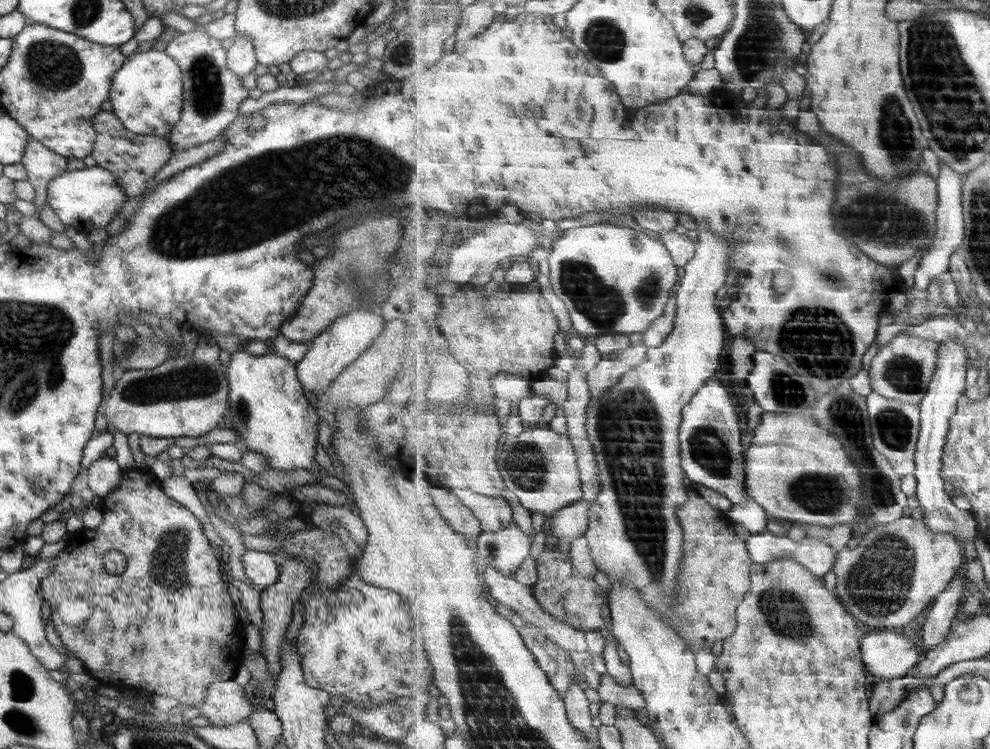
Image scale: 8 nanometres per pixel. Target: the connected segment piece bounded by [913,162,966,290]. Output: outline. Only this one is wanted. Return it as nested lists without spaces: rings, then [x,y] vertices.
[[[940,162],[939,165],[939,175],[936,179],[939,193],[938,232],[935,234],[934,244],[930,246],[929,250],[925,251],[915,272],[913,287],[917,290],[927,290],[933,278],[949,270],[951,254],[953,254],[953,252],[960,252],[960,246],[966,237],[963,204],[964,176],[955,172],[953,168],[949,168],[949,166],[943,162]]]

